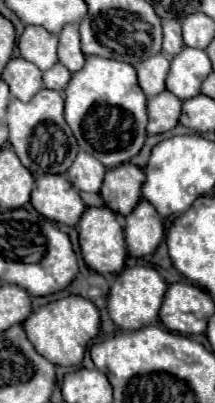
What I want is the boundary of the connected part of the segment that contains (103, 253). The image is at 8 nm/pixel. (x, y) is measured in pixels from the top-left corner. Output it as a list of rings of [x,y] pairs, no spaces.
[[[86,208],[78,222],[78,232],[82,258],[90,270],[116,274],[124,268],[124,230],[110,208]]]

